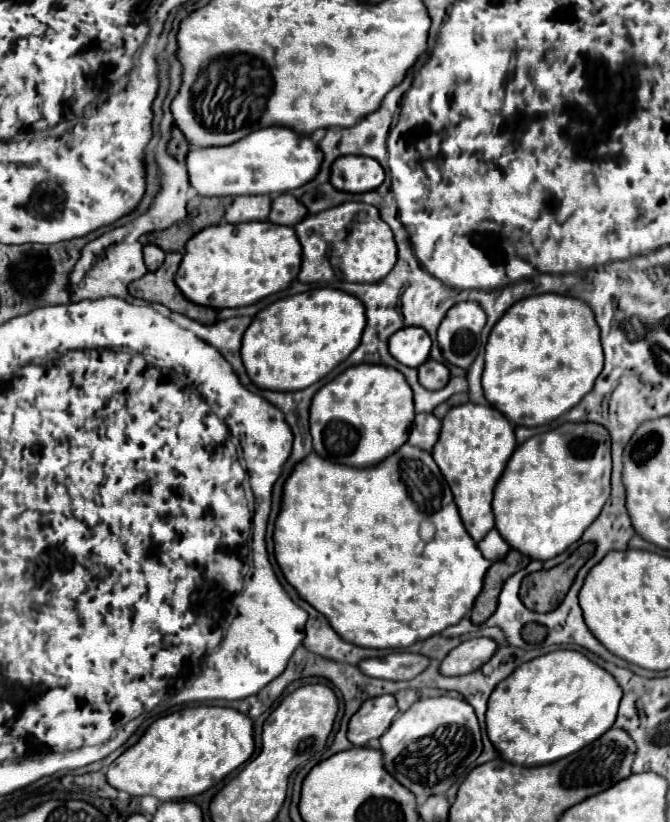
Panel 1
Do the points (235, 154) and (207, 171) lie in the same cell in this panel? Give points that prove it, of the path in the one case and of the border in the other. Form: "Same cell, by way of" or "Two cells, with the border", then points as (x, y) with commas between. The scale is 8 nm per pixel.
Same cell, by way of (205, 169)

